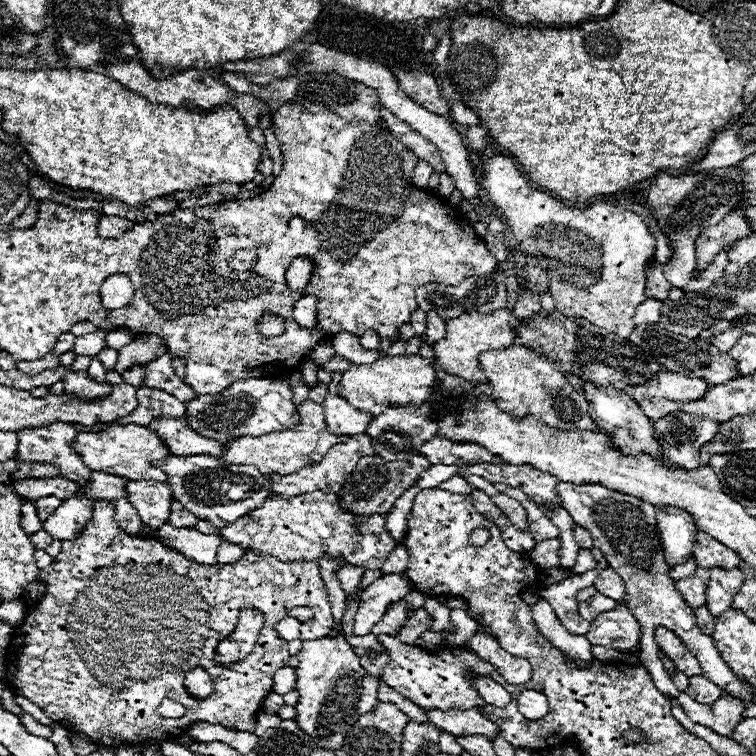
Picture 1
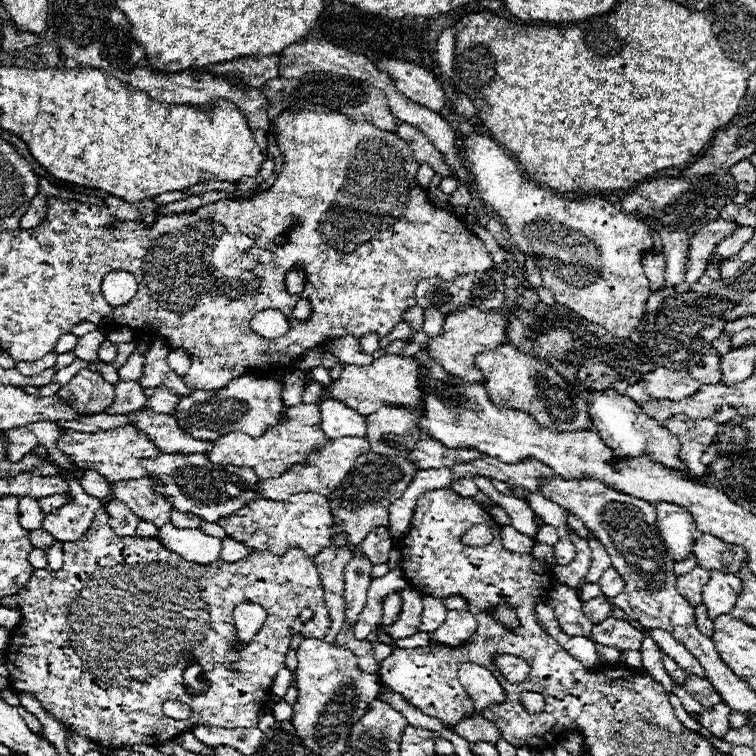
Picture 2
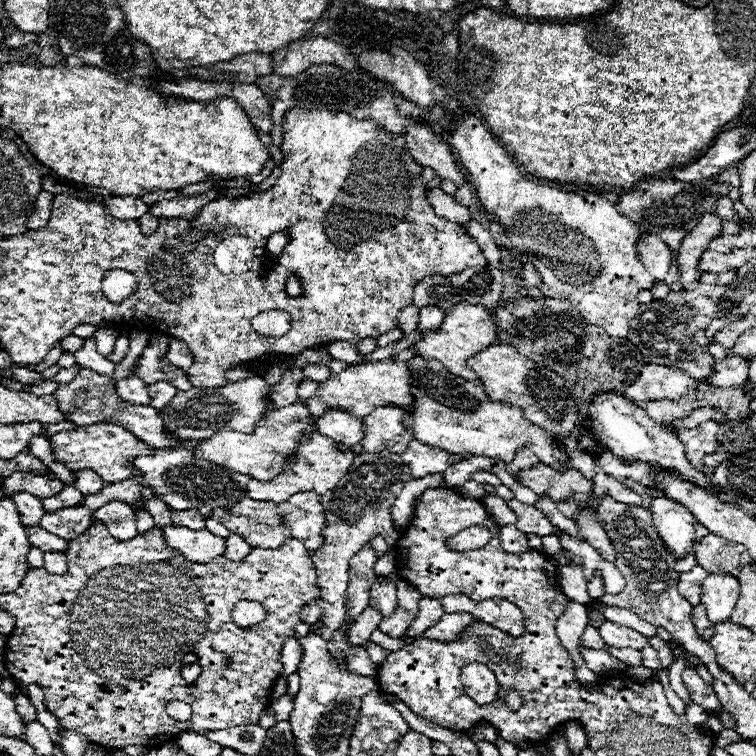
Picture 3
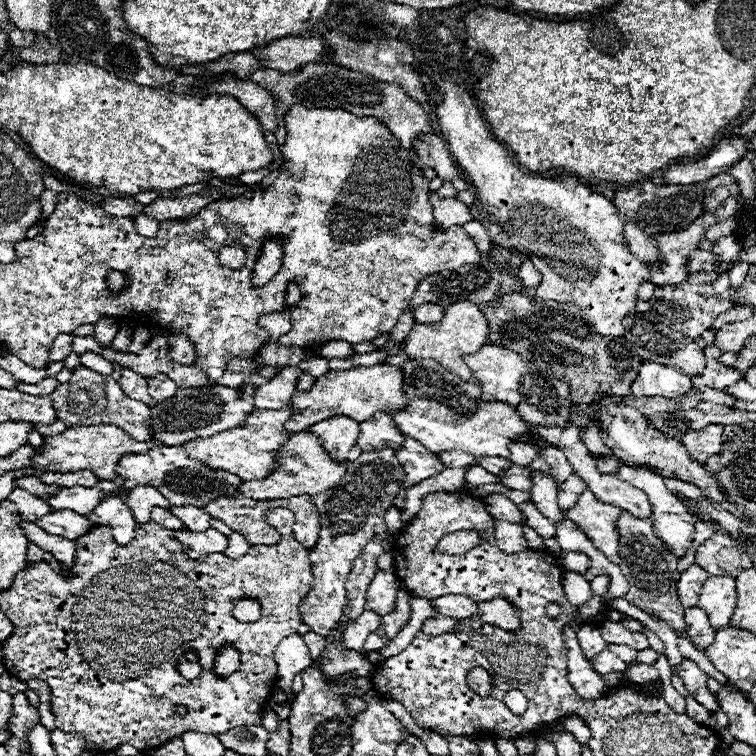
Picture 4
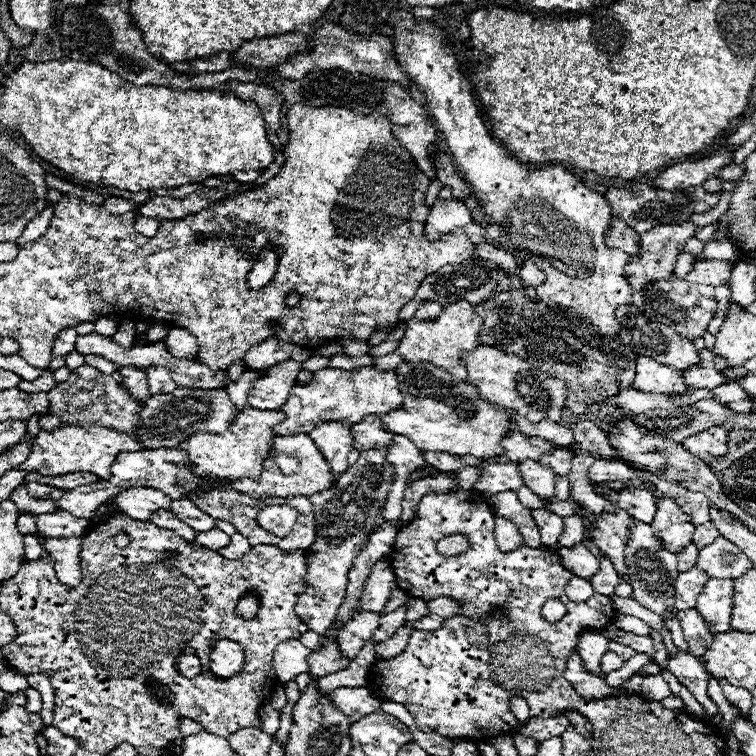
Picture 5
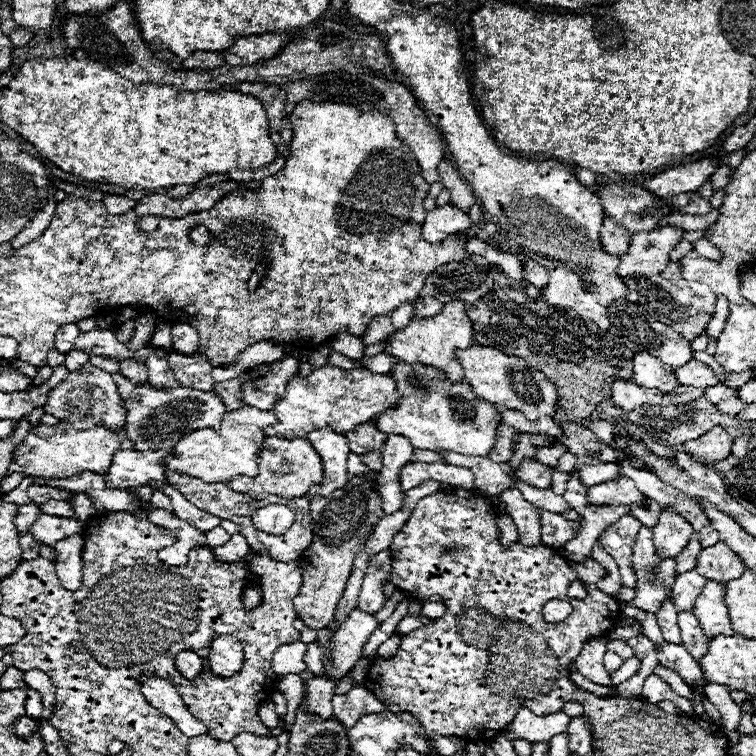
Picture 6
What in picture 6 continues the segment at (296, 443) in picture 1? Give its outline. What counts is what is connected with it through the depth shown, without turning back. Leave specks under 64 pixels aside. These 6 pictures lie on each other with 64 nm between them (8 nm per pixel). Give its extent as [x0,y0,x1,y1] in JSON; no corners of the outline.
[162,406,276,482]

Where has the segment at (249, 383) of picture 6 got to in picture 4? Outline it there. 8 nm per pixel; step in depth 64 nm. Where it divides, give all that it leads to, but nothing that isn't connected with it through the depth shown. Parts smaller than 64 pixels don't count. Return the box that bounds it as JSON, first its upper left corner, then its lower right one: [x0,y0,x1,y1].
[254,366,300,410]

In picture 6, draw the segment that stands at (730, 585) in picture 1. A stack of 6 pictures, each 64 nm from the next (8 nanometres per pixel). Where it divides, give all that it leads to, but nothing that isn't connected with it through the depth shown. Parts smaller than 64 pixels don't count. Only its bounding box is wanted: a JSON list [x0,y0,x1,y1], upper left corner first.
[692,580,734,638]

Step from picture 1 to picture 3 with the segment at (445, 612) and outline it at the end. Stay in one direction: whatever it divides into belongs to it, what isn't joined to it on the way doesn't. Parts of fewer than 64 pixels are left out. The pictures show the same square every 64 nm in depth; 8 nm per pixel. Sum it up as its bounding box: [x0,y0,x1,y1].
[402,598,444,640]

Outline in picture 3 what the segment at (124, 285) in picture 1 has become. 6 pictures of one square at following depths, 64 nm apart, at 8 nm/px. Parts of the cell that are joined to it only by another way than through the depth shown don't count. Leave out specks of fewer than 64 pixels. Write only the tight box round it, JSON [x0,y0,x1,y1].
[102,270,136,302]

